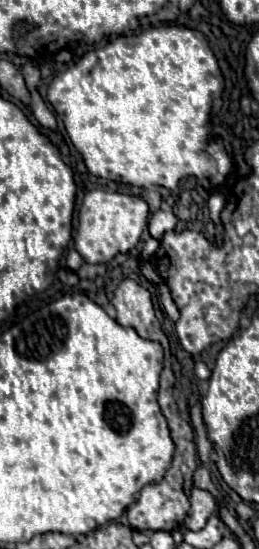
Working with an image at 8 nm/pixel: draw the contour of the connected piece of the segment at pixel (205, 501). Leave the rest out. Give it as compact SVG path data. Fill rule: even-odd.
M194 487L192 495L190 495L190 511L186 515L184 525L190 531L198 531L206 525L206 521L210 519L210 515L214 511L216 511L216 499L210 495L210 491Z

